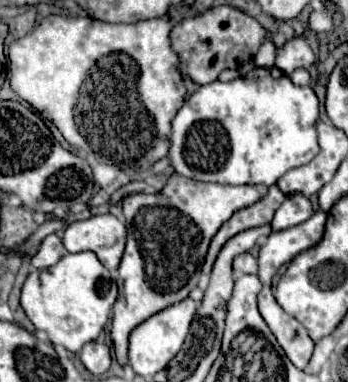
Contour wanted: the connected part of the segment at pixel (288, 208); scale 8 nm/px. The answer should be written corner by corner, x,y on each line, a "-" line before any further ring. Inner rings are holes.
293,193
293,195
287,195
283,205
275,211
271,227
273,227
273,231
289,229
293,225
299,225
299,223
307,221
311,215
313,215
311,201
301,193

